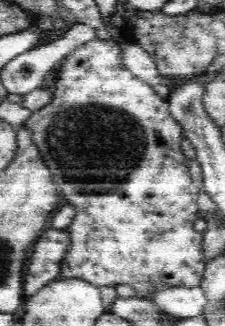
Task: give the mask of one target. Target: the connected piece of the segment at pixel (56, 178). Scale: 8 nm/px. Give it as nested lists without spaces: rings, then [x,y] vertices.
[[[92,40],[77,46],[72,53],[66,55],[58,64],[57,79],[51,104],[32,113],[23,122],[23,128],[30,130],[30,138],[38,148],[39,158],[50,169],[51,184],[58,190],[62,202],[71,204],[75,210],[74,220],[67,225],[68,246],[59,262],[59,272],[55,280],[82,279],[95,287],[130,284],[140,297],[150,298],[156,286],[180,286],[192,288],[199,286],[208,258],[203,258],[203,232],[196,232],[194,222],[200,217],[200,205],[197,203],[199,188],[192,184],[192,176],[188,169],[188,159],[182,150],[182,140],[185,140],[184,130],[180,123],[171,115],[169,103],[159,96],[149,84],[134,76],[122,60],[122,43],[108,40]]]

